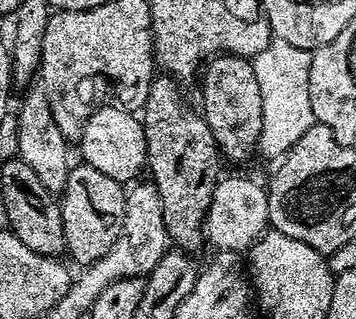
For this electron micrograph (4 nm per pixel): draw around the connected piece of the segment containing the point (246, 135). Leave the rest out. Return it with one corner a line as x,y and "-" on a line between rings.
216,56
203,67
199,78
199,109
216,141
217,150
227,161
228,158
232,162
246,161
251,154
257,153
262,132
262,91
258,88
251,61
235,56

